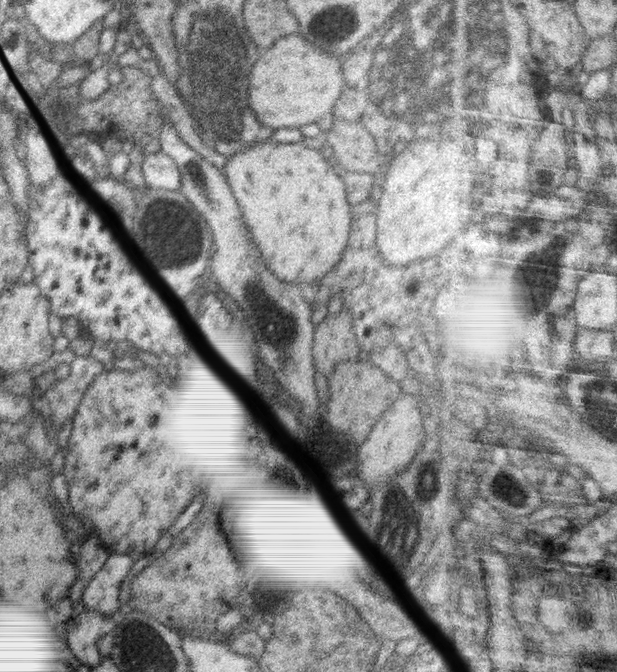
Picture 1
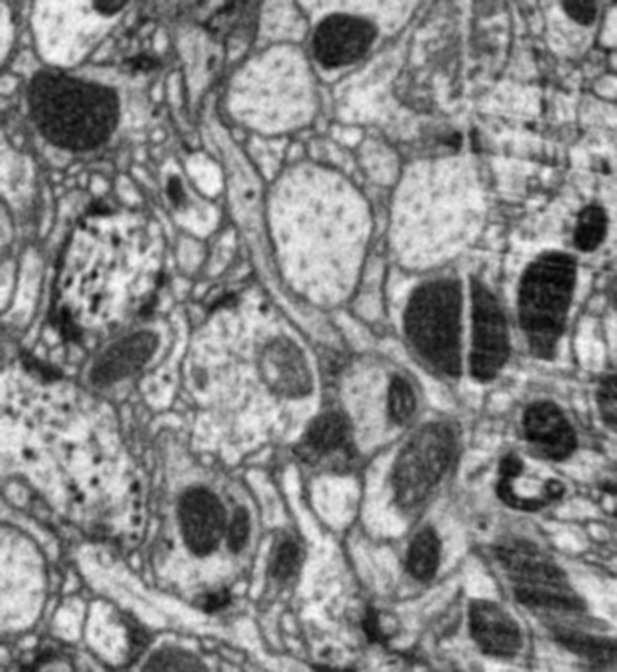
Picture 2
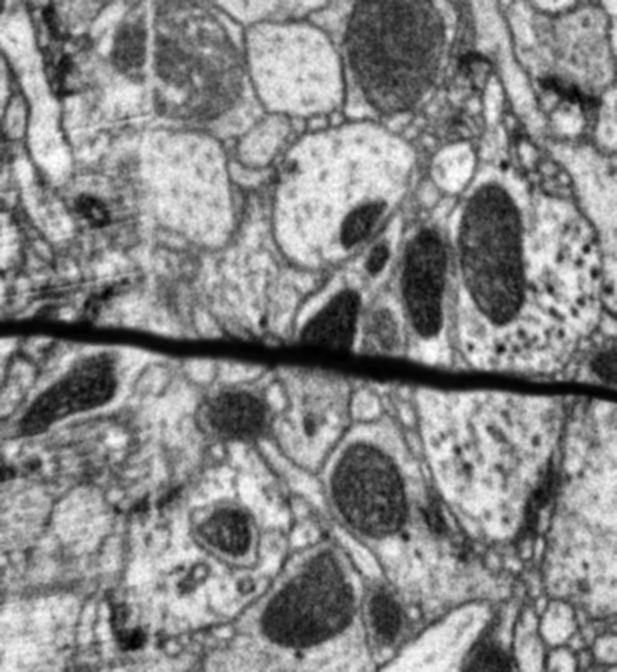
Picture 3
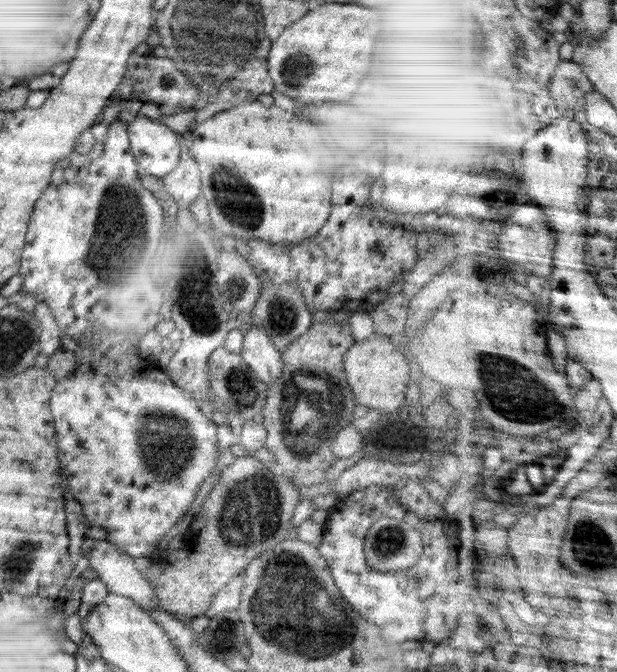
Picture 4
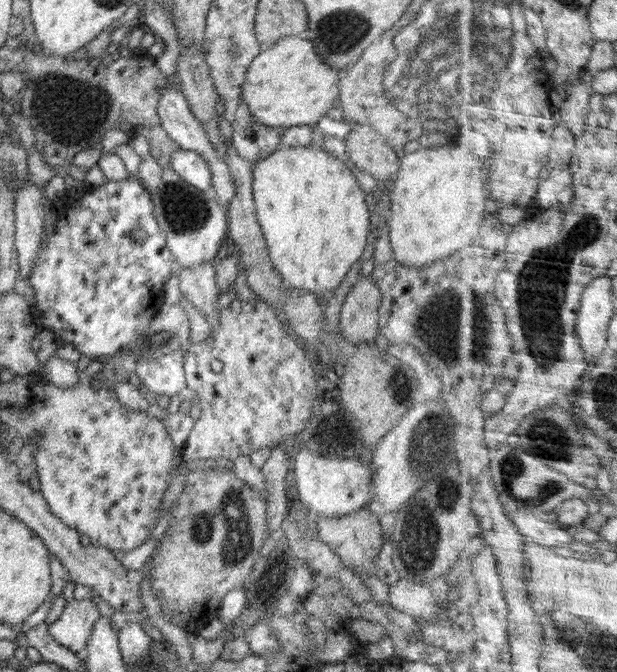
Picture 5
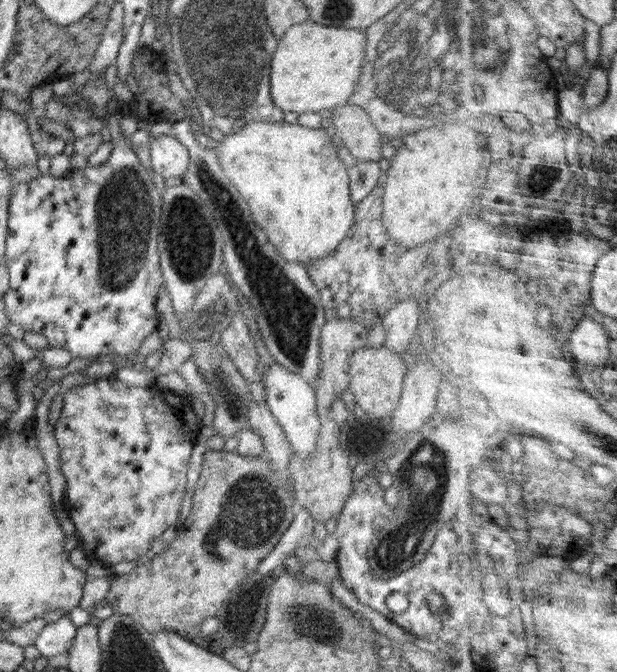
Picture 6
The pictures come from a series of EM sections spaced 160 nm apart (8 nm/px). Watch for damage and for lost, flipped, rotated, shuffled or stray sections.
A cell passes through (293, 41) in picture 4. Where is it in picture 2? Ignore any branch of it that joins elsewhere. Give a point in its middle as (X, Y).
(272, 94)

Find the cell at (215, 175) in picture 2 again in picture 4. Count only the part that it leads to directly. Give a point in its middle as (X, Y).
(156, 148)

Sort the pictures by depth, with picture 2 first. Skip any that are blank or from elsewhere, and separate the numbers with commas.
2, 5, 1, 6, 3, 4

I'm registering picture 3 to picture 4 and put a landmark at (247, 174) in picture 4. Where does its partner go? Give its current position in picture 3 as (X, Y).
(368, 187)

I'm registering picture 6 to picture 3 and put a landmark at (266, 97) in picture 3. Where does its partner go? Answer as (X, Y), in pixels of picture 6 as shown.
(349, 87)

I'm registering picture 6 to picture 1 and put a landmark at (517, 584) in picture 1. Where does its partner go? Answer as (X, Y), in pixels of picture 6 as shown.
(536, 572)

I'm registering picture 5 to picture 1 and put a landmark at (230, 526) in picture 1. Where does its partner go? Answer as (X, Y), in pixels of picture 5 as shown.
(211, 539)

